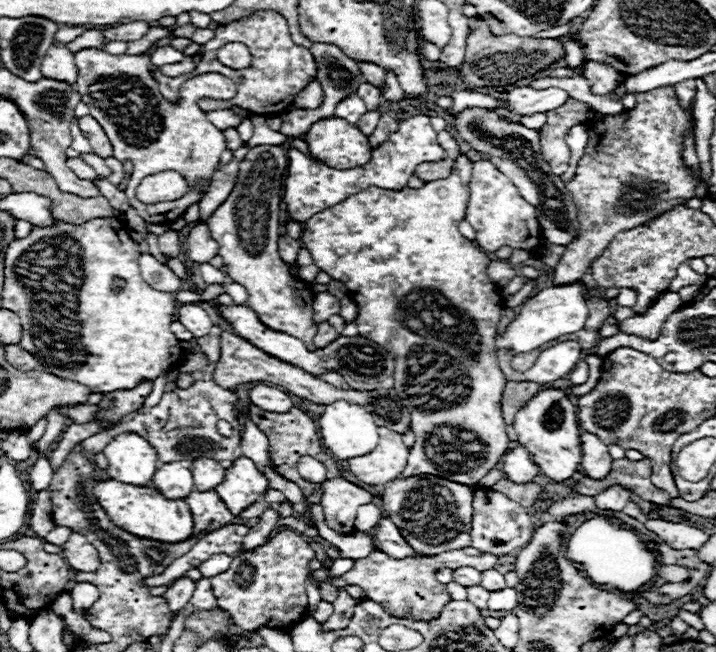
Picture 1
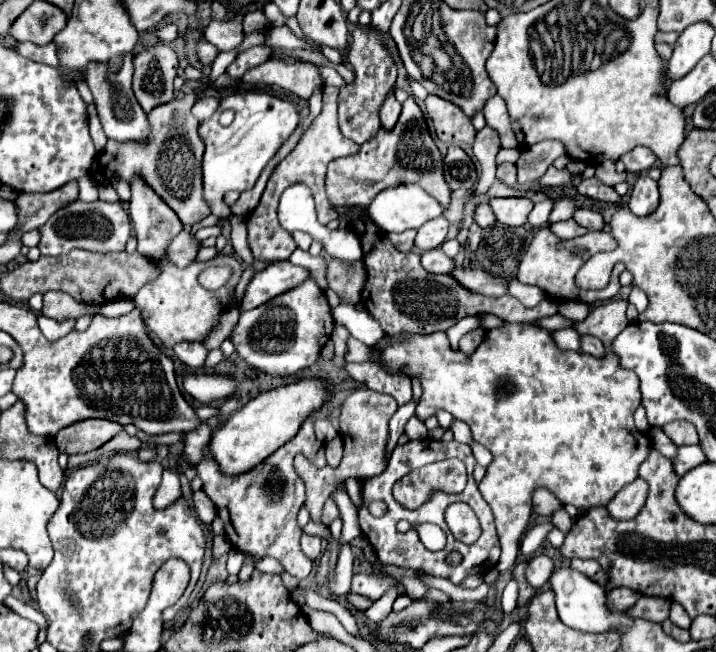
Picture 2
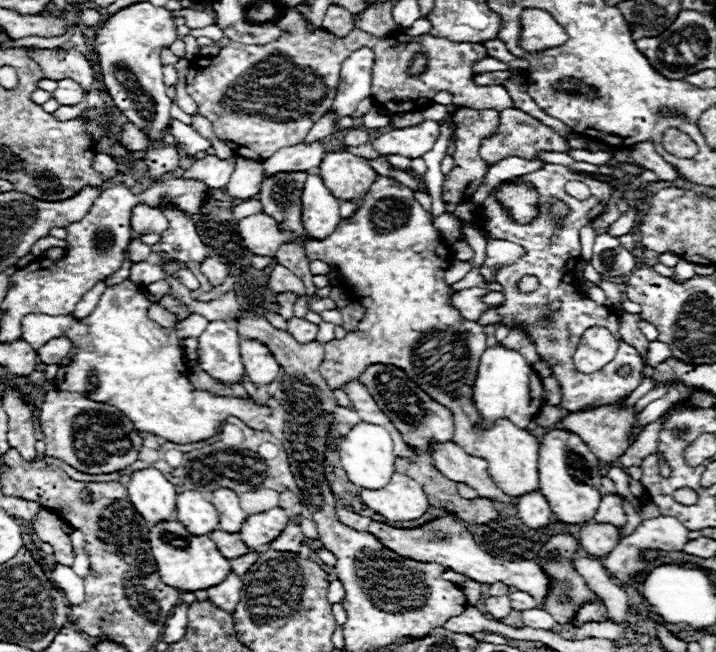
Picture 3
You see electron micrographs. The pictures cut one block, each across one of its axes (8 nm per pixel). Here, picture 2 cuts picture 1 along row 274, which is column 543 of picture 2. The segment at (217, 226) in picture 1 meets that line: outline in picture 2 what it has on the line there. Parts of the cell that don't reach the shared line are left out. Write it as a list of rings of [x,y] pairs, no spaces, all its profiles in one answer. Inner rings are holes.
[[[540,228],[532,240],[532,244],[528,246],[526,254],[522,256],[520,268],[518,268],[518,280],[524,284],[534,284],[540,290],[544,290],[544,294],[550,300],[556,300],[558,304],[562,302],[570,302],[570,300],[580,300],[586,304],[594,304],[594,302],[604,302],[616,296],[616,292],[620,290],[620,282],[618,282],[618,274],[624,270],[624,264],[616,264],[610,276],[610,282],[606,288],[602,290],[582,290],[574,284],[574,276],[576,272],[582,268],[582,264],[598,252],[606,252],[606,250],[614,250],[616,248],[616,240],[608,234],[608,232],[588,232],[580,238],[572,238],[572,240],[560,240],[558,236],[554,236],[548,228]]]

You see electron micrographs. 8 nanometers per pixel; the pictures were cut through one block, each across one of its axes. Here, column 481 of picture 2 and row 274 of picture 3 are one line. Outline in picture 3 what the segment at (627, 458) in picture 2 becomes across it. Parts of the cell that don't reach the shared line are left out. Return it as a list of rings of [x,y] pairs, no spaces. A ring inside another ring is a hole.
[[[376,176],[376,180],[374,180],[374,184],[370,186],[368,194],[360,200],[356,214],[354,214],[352,218],[348,218],[348,220],[342,220],[342,222],[338,224],[338,228],[336,228],[326,240],[310,240],[310,238],[308,238],[308,240],[306,240],[306,254],[308,254],[310,260],[324,260],[326,264],[338,266],[340,272],[344,274],[344,278],[348,280],[350,290],[352,290],[352,292],[348,292],[348,296],[350,296],[356,304],[362,304],[362,306],[366,308],[366,316],[364,316],[364,320],[360,322],[360,326],[358,326],[356,332],[348,332],[344,338],[332,340],[332,342],[328,342],[328,344],[324,346],[326,352],[324,352],[324,360],[322,360],[322,364],[320,364],[320,374],[326,378],[326,382],[330,384],[330,388],[344,388],[348,382],[360,380],[360,376],[362,376],[364,368],[368,368],[368,364],[394,364],[394,366],[402,368],[408,376],[412,376],[412,380],[414,380],[416,384],[420,384],[422,390],[428,392],[436,402],[440,402],[440,404],[444,404],[444,406],[448,406],[448,408],[452,410],[454,422],[456,422],[456,424],[454,424],[454,428],[456,428],[456,432],[454,432],[454,444],[458,444],[460,448],[464,448],[464,452],[468,452],[468,454],[472,454],[472,456],[484,458],[484,460],[488,462],[488,472],[490,472],[490,476],[496,480],[496,486],[498,486],[504,494],[508,494],[508,496],[522,496],[524,492],[534,492],[534,490],[538,490],[538,452],[540,452],[540,440],[538,440],[536,436],[532,436],[528,430],[516,428],[516,426],[514,426],[512,422],[508,422],[508,420],[496,422],[496,426],[494,426],[492,430],[482,430],[482,432],[474,432],[474,430],[472,430],[472,424],[478,420],[478,412],[476,412],[476,408],[474,408],[474,404],[472,404],[472,386],[470,386],[470,384],[472,384],[474,378],[476,378],[478,362],[480,362],[480,356],[482,356],[482,352],[484,352],[484,348],[486,348],[484,326],[480,326],[478,322],[468,322],[468,320],[464,320],[452,306],[448,306],[448,298],[452,296],[452,292],[450,292],[450,286],[444,282],[444,272],[448,270],[448,266],[450,266],[450,262],[452,262],[452,250],[448,250],[448,246],[440,240],[440,236],[436,234],[436,230],[434,230],[434,226],[432,226],[432,222],[430,222],[430,212],[426,212],[426,210],[418,204],[418,200],[414,198],[412,190],[406,188],[406,186],[402,186],[402,184],[398,184],[398,182],[394,182],[392,178]],[[489,240],[486,244],[486,259],[479,269],[479,273],[488,282],[496,281],[495,273],[508,262],[514,262],[524,254],[524,248],[518,244],[510,244],[504,240]]]

